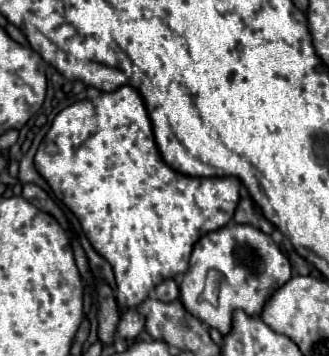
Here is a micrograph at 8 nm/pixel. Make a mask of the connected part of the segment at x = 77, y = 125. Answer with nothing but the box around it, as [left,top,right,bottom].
[35,87,241,311]

